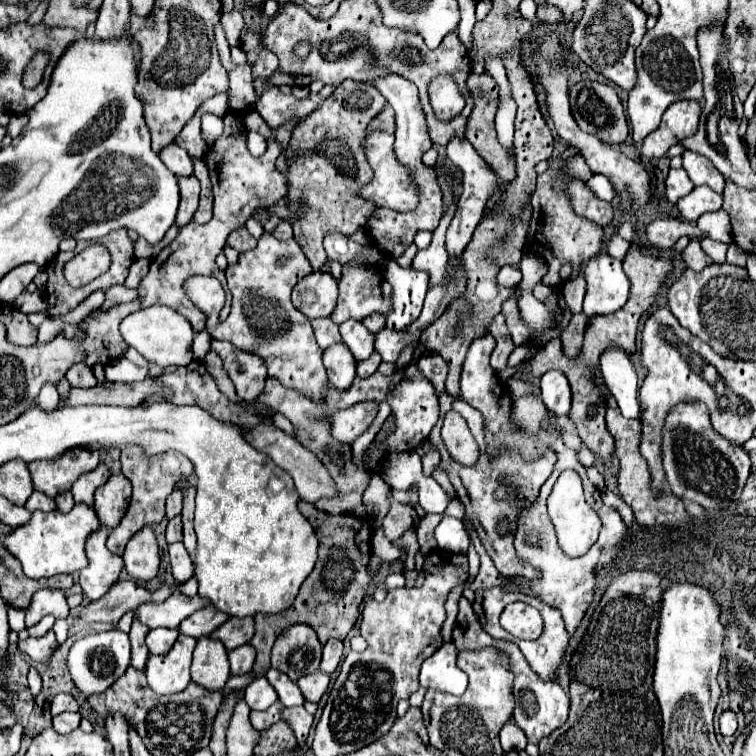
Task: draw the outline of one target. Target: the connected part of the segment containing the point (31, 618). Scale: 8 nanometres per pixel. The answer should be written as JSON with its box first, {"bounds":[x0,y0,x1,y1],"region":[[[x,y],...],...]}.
{"bounds":[26,590,70,626],"region":[[[38,590],[26,610],[26,626],[34,626],[48,614],[54,618],[68,618],[70,608],[62,590]]]}

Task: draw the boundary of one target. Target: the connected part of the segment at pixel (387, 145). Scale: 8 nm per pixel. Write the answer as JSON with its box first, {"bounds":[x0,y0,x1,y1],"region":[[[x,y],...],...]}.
{"bounds":[360,132,416,212],"region":[[[368,132],[364,138],[364,148],[366,148],[366,158],[374,170],[374,180],[360,190],[360,194],[366,200],[372,200],[378,206],[392,208],[396,212],[410,212],[416,208],[416,186],[412,186],[412,178],[408,178],[408,170],[396,162],[396,154],[392,154],[394,146],[394,136],[382,134],[382,132]]]}

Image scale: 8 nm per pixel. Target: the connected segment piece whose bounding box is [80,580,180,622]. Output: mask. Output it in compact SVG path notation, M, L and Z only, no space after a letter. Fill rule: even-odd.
M120 580L104 594L104 598L90 602L86 608L82 608L80 618L84 622L118 622L124 616L124 612L136 610L136 606L148 602L150 604L164 602L170 594L178 590L178 586L180 584L174 582L174 584L164 584L158 590L148 590L134 580L124 580L124 582Z

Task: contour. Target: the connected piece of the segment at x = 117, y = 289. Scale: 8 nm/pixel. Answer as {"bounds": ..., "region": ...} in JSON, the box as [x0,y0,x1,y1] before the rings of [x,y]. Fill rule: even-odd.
{"bounds":[102,286,138,310],"region":[[[112,286],[106,290],[106,300],[102,304],[102,310],[110,310],[112,306],[116,304],[122,304],[122,302],[132,302],[138,298],[138,292],[136,290],[130,290],[126,286]]]}

